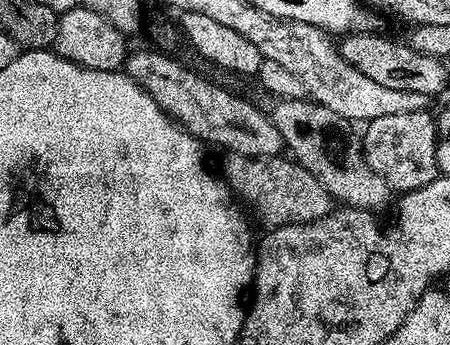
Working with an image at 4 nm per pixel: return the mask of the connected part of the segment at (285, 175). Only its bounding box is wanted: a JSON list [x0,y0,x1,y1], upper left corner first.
[223,153,334,229]

